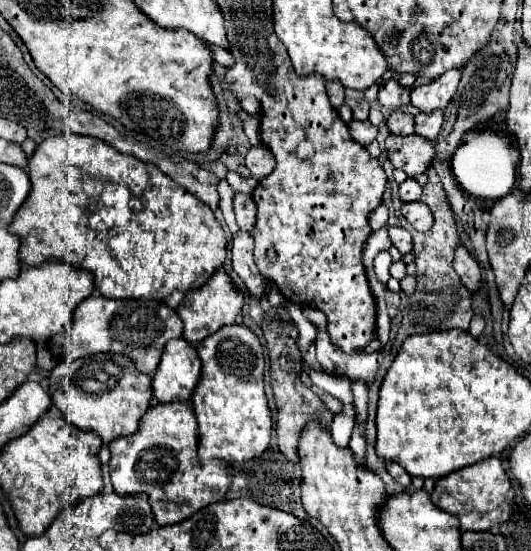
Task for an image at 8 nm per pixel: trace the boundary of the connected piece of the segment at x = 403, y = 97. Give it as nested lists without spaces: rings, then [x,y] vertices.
[[[389,79],[387,83],[383,83],[379,87],[379,97],[377,97],[379,105],[387,111],[397,111],[403,105],[409,103],[409,89],[401,87],[397,83],[397,79]]]

